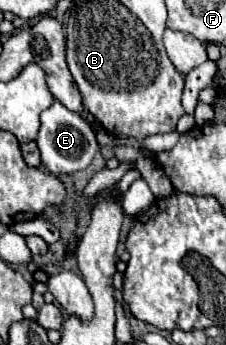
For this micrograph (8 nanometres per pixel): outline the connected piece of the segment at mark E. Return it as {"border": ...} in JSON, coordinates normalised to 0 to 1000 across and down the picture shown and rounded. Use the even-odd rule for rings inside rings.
{"border":[[[243,290],[190,330],[181,330],[181,371],[164,394],[164,423],[181,441],[181,475],[235,504],[323,504],[350,493],[376,493],[412,452],[438,441],[438,417],[420,406],[420,388],[403,365],[376,354],[367,336],[296,319],[261,290]]]}

